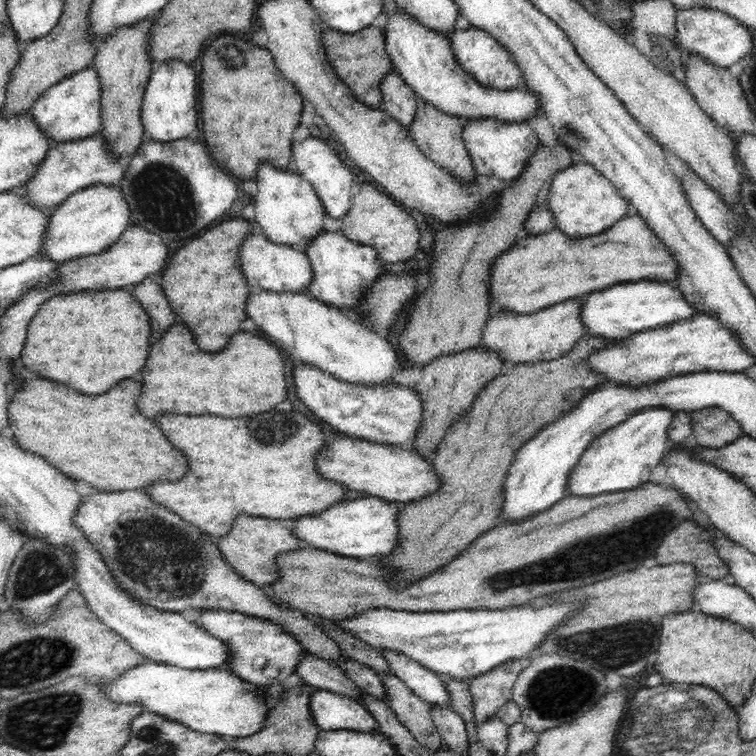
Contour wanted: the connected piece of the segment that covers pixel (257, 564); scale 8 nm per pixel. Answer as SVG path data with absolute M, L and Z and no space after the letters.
M240 514L234 518L230 530L222 536L218 536L218 548L222 551L222 558L230 568L244 577L247 581L253 582L259 587L270 585L278 578L278 567L274 560L280 554L286 554L290 550L298 550L304 546L294 536L292 526L273 518L260 518L248 514Z

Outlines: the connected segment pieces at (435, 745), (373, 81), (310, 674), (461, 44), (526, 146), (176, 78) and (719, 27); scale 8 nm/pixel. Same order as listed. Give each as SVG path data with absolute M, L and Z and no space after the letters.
M380 674L380 679L382 679L382 685L386 686L388 707L402 725L414 735L414 738L432 752L444 747L445 744L440 738L441 734L432 723L433 706L416 696L394 674Z
M373 27L363 28L352 34L340 33L337 30L326 28L323 31L323 48L326 51L326 58L334 66L334 73L338 74L339 80L346 84L350 93L356 97L356 100L364 103L371 109L380 108L382 94L380 84L390 70L396 71L390 55L386 52L384 46L384 37L382 29Z
M307 651L306 658L302 658L301 664L298 665L297 675L302 679L302 683L310 687L341 694L358 702L366 693L354 685L335 664L321 660Z
M476 28L456 30L450 36L450 39L453 53L458 64L482 86L509 91L524 82L521 68L513 61L511 54L498 42L498 40L493 36L490 36L487 32Z
M470 118L463 128L463 144L475 173L515 181L522 174L540 144L534 129L526 122L504 122L500 118Z
M182 61L154 65L143 94L141 119L152 140L170 142L188 138L198 126L198 74Z
M686 9L676 15L676 34L679 44L676 47L683 54L699 54L706 62L712 62L714 66L728 69L735 62L744 58L752 50L752 30L748 30L741 22L732 18L729 14L720 10Z

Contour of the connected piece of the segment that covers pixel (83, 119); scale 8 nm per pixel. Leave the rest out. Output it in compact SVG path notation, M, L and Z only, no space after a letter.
M85 68L63 78L51 86L34 102L30 112L34 115L35 124L53 145L68 141L80 141L100 133L102 113L99 112L99 80L96 69Z

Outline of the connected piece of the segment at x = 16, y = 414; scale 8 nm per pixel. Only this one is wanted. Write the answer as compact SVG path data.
M26 380L16 392L16 400L8 404L8 432L26 452L40 455L67 477L92 485L94 491L142 490L142 486L154 482L154 478L182 478L182 474L186 474L186 458L170 446L168 438L150 418L136 410L138 390L142 390L140 382L124 380L106 394L86 396L52 380Z

